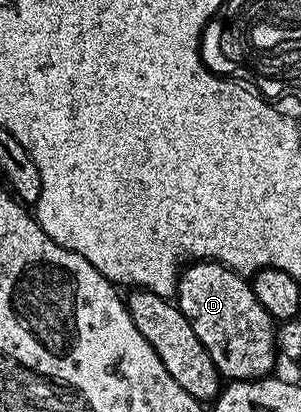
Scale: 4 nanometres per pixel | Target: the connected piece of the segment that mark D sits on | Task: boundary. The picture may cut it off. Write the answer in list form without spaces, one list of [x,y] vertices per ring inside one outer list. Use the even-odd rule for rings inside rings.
[[[190,262],[180,272],[175,302],[183,317],[191,321],[191,329],[195,329],[195,337],[203,341],[203,349],[207,349],[211,361],[215,361],[215,369],[221,374],[222,380],[264,379],[272,372],[269,370],[276,365],[277,359],[279,360],[275,321],[267,313],[267,309],[259,305],[257,292],[253,290],[253,284],[246,276],[237,274],[233,268],[226,267],[223,263]]]

